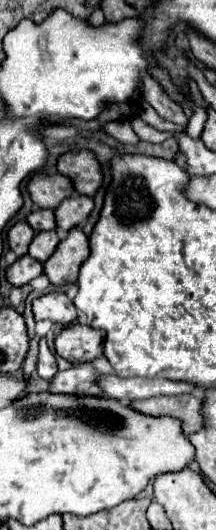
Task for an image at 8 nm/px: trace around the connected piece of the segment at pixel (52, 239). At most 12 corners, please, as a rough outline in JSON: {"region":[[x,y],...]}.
{"region":[[56,231],[36,233],[28,253],[44,263],[56,251]]}

